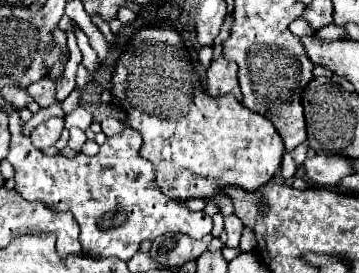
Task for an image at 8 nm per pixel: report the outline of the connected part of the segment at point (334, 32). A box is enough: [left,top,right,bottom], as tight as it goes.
[315,24,343,42]

